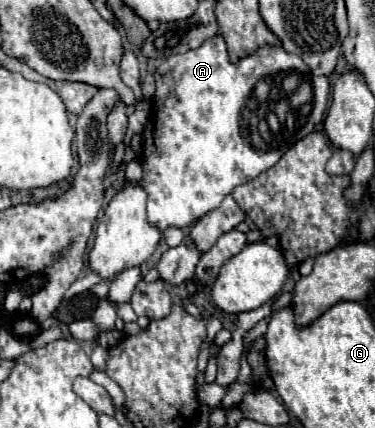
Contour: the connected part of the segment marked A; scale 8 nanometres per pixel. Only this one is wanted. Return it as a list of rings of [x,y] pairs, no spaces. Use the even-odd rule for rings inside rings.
[[[221,35],[207,39],[197,49],[167,57],[155,71],[155,83],[157,91],[143,131],[141,163],[143,187],[149,195],[147,219],[161,231],[171,225],[183,229],[195,223],[211,209],[217,209],[235,187],[271,169],[291,145],[317,127],[325,117],[331,95],[329,79],[313,75],[301,57],[287,53],[281,45],[263,45],[253,55],[231,63]]]

